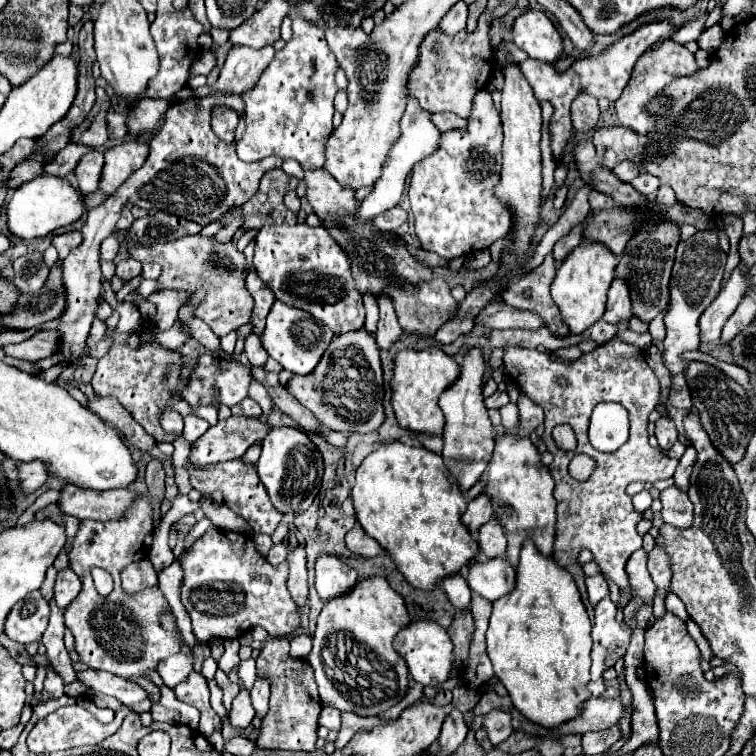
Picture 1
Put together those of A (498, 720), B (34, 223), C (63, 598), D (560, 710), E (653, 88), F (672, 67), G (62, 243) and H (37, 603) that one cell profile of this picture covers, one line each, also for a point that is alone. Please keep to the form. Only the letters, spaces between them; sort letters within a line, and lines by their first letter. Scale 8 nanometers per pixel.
A
B
C
D
E F
G
H

